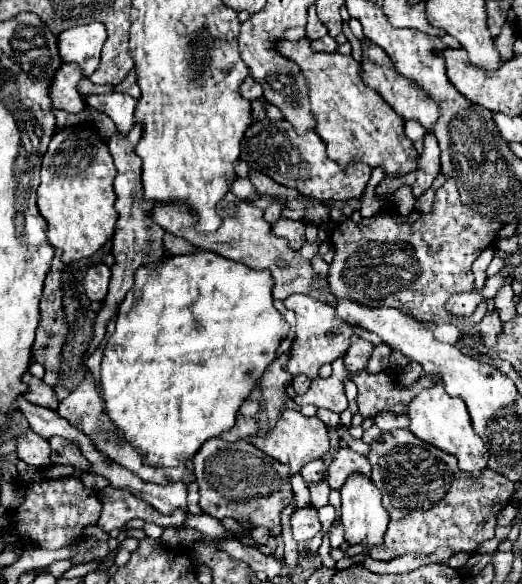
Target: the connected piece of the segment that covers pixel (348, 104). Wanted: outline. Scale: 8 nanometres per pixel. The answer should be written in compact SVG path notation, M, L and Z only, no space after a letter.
M310 38L276 40L274 50L302 68L302 76L308 86L308 98L312 118L316 122L316 134L324 140L328 156L346 168L352 160L364 162L370 168L382 166L388 176L404 174L416 168L416 150L404 134L404 118L400 118L384 100L368 88L360 74L360 64L352 56L316 52L310 46Z

